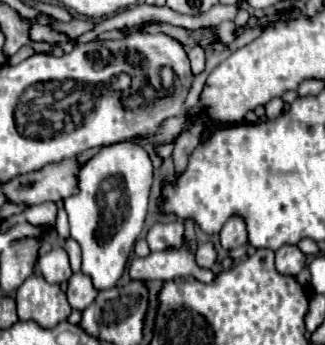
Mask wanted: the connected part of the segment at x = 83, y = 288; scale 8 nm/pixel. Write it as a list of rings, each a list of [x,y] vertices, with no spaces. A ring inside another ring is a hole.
[[[74,273],[68,281],[68,301],[72,305],[72,309],[80,309],[84,311],[88,305],[94,303],[98,289],[94,287],[92,279],[84,273]]]

